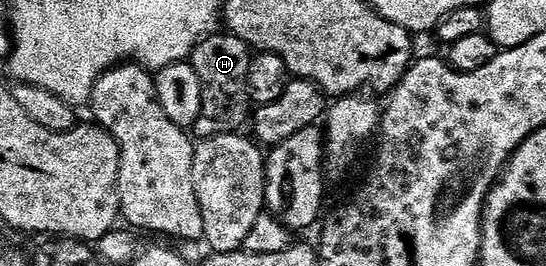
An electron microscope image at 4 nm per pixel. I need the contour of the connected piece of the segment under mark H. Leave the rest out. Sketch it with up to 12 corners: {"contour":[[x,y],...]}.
{"contour":[[228,32],[191,55],[203,92],[198,139],[251,118],[251,48]]}

